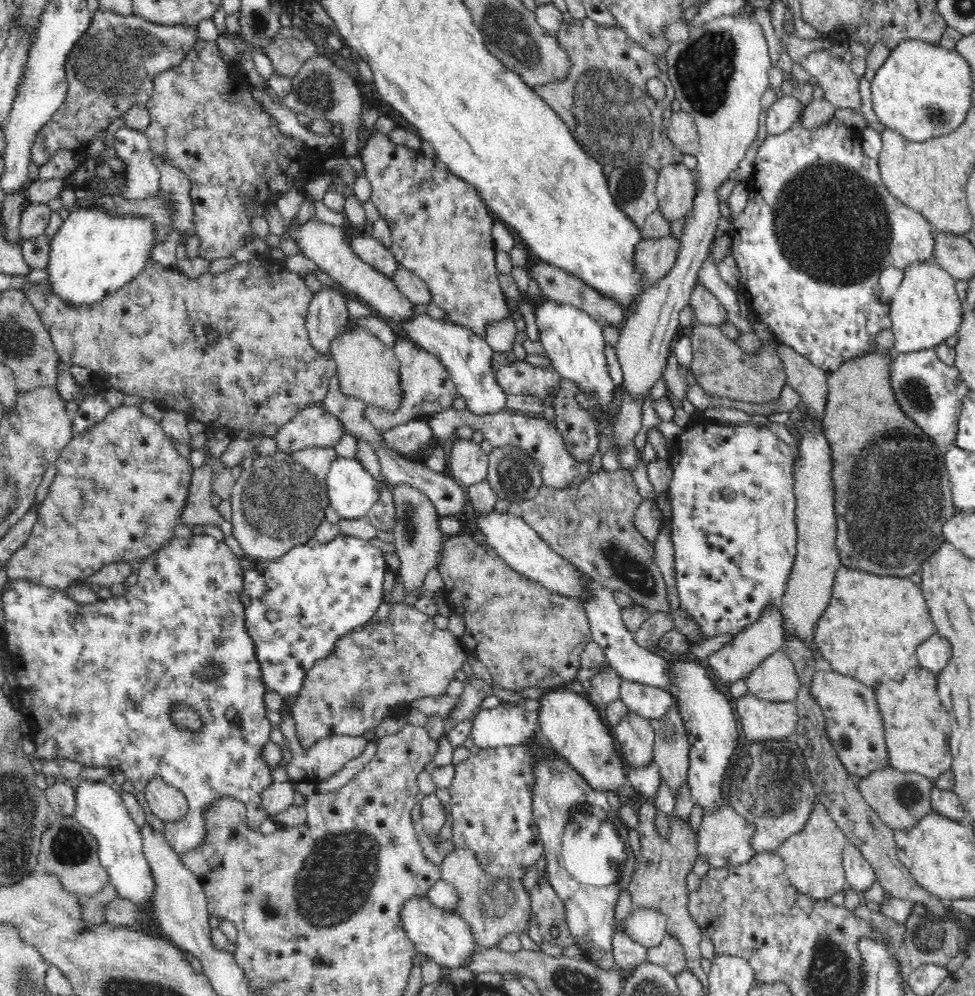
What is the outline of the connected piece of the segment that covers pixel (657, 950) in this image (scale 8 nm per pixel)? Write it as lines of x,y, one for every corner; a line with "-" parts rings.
666,932
660,944
647,948
647,958
668,969
674,976
687,964
685,947
680,938

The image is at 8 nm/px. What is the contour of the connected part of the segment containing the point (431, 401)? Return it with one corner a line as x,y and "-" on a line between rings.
398,341
394,349
398,359
398,387
401,392
398,396
398,406
394,409
380,408
377,404
367,406
369,421
382,432
408,425
412,420
417,420
420,415
448,409
458,393
454,389
454,383
434,355
427,354
412,341

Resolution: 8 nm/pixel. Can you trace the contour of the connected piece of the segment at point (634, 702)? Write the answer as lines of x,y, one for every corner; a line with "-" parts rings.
623,680
619,697
627,707
646,718
662,718
672,707
671,696
662,687

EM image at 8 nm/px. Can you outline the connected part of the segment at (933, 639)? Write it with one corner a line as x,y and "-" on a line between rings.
936,632
917,646
916,656
918,660
922,660
921,666
936,673
948,664
952,651
952,641
946,635

